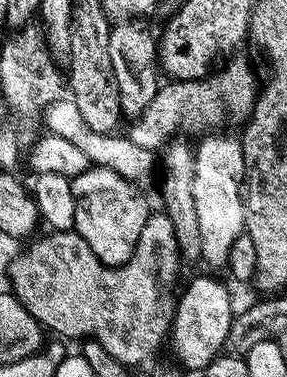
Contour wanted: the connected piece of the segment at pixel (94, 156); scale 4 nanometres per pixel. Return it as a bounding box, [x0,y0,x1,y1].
[45,97,157,185]

